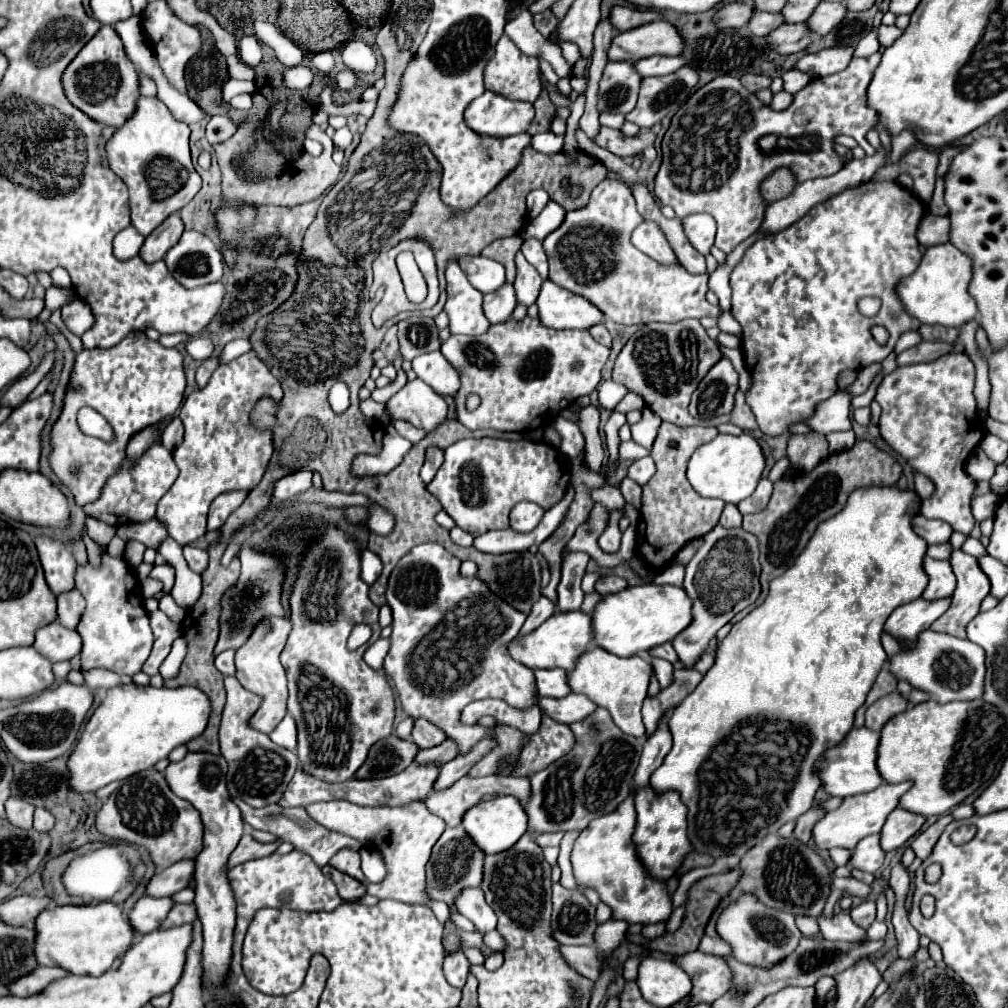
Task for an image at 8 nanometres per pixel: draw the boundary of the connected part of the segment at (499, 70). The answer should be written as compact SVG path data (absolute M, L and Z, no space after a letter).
M503 35L497 41L493 59L485 65L485 89L513 101L535 103L541 93L537 59L523 55L515 43Z

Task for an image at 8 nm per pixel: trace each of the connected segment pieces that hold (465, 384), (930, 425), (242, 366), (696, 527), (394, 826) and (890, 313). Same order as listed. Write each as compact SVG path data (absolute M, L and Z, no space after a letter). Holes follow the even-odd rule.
M513 317L505 323L491 325L483 335L451 335L441 345L443 357L459 371L461 389L455 397L457 419L467 429L495 429L495 431L533 431L547 427L563 409L571 407L581 395L589 395L601 381L601 369L609 357L609 347L597 343L589 331L557 331L545 327L537 317L525 317L515 321ZM475 393L481 397L477 411L467 411L465 401Z
M949 353L931 363L897 367L891 375L887 375L881 381L875 397L875 401L883 409L879 419L879 433L885 439L885 443L895 453L899 453L915 471L927 475L935 485L933 495L921 501L919 511L929 519L947 521L955 531L961 531L965 535L969 535L975 525L975 519L971 515L971 495L975 491L975 481L965 473L965 459L983 437L977 419L973 385L975 385L975 365L971 363L971 359L965 353Z
M249 351L225 365L219 365L219 371L213 373L213 379L209 379L205 389L191 393L183 401L179 419L185 425L185 435L183 435L183 443L173 449L173 459L179 467L179 477L171 485L171 489L161 497L155 513L155 519L161 519L161 523L167 529L167 535L175 539L177 543L191 545L193 541L197 541L199 537L207 533L207 527L205 527L207 523L203 523L203 519L207 517L211 501L219 493L231 491L231 489L251 491L261 481L273 453L271 431L257 431L255 427L251 427L251 421L249 421L249 415L261 397L271 397L275 403L279 403L279 399L283 397L283 391L279 381L267 369L267 365L261 359L257 359L255 351Z
M665 421L659 425L659 433L651 447L651 457L657 471L643 487L641 517L637 523L637 555L641 555L649 569L663 569L673 561L679 549L683 549L689 541L703 537L719 523L725 503L721 503L721 499L705 499L697 495L685 477L687 461L693 451L699 445L711 441L715 435L715 427L679 427Z
M327 801L327 803L313 803L307 807L309 817L313 817L323 827L329 827L333 831L341 831L345 835L351 835L365 847L373 847L381 853L389 875L383 883L369 885L367 893L375 895L377 899L393 899L401 903L419 903L433 909L433 913L445 921L449 911L445 903L435 903L427 899L425 895L425 865L431 857L431 849L445 831L445 823L431 815L423 801L409 803L405 807L359 807L349 801Z
M867 181L833 195L833 199L825 203L817 203L817 207L811 207L805 217L781 233L755 241L735 265L731 273L731 313L743 329L741 351L745 367L751 373L751 387L745 393L745 401L763 435L783 435L793 423L805 423L813 415L817 403L829 399L839 389L837 377L841 371L859 371L871 363L881 363L893 351L901 333L919 327L919 323L907 315L905 307L901 307L897 283L919 267L921 251L917 227L927 207L911 191L895 183ZM861 297L879 297L883 301L881 311L875 317L861 315L857 309ZM873 325L883 325L889 331L885 345L873 339Z

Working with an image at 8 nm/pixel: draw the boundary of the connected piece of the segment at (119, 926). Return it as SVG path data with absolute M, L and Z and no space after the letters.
M111 901L97 905L55 905L45 909L37 921L37 943L35 955L39 965L63 967L73 975L103 975L117 957L133 945L135 931L121 907Z

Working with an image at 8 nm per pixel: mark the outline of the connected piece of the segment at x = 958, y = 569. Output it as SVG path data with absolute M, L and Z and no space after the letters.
M953 551L949 561L957 577L953 605L931 625L931 629L965 639L967 623L979 613L981 601L989 595L989 579L981 571L977 559L963 551Z

